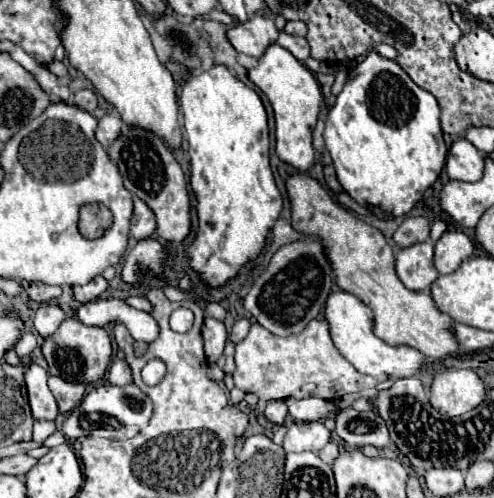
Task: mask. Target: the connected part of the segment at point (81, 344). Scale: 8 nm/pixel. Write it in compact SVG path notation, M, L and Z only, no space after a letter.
M66 319L52 337L44 339L42 353L48 361L50 375L62 377L64 381L70 381L70 383L88 385L104 379L112 357L112 339L102 327L88 327L88 325L82 325L78 319Z

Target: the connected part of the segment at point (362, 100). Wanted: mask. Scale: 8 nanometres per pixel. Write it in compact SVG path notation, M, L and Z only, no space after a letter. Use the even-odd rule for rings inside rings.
M368 51L366 59L350 69L334 107L328 111L324 145L332 157L342 189L356 203L378 207L384 213L394 213L394 217L408 215L422 201L426 189L438 179L448 153L434 95L420 89L396 61L380 57L376 51Z

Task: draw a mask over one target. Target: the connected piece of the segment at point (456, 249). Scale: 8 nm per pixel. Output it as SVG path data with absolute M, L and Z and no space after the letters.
M446 231L434 247L434 265L440 275L452 273L474 251L474 243L462 231Z

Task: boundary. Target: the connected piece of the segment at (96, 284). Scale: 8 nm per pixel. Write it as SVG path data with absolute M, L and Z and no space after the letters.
M98 275L96 279L92 279L92 281L86 283L86 285L76 285L76 287L72 287L72 293L74 293L76 301L88 303L88 301L98 299L106 289L108 289L108 281L106 281L102 275Z

